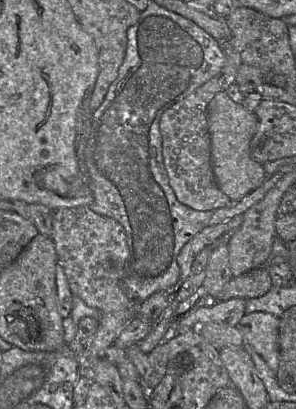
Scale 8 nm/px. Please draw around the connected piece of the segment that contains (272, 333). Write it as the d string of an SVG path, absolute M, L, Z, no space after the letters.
M266 312L245 314L238 324L244 339L275 373L279 366L279 317Z

